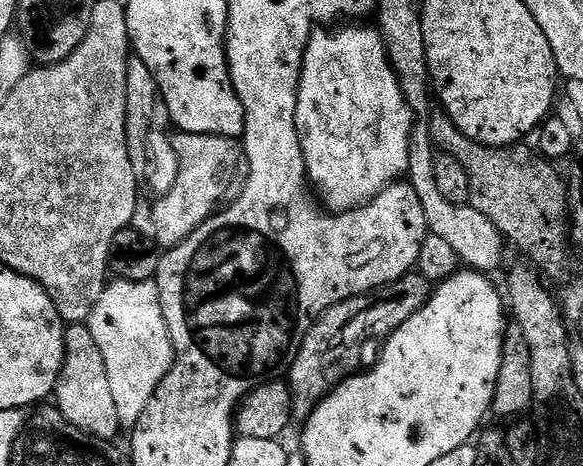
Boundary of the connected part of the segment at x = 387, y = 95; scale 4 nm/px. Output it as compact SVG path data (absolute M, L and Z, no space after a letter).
M346 24L343 30L338 28L318 28L310 35L306 51L302 57L302 75L298 85L298 99L296 100L296 132L300 136L300 148L304 152L306 161L306 177L316 195L317 201L327 211L345 212L357 210L358 207L366 205L370 199L375 198L387 186L394 185L408 171L408 156L410 155L410 133L414 127L414 114L408 108L408 100L400 86L400 80L390 63L390 57L386 51L386 41L382 39L382 33L373 25Z

